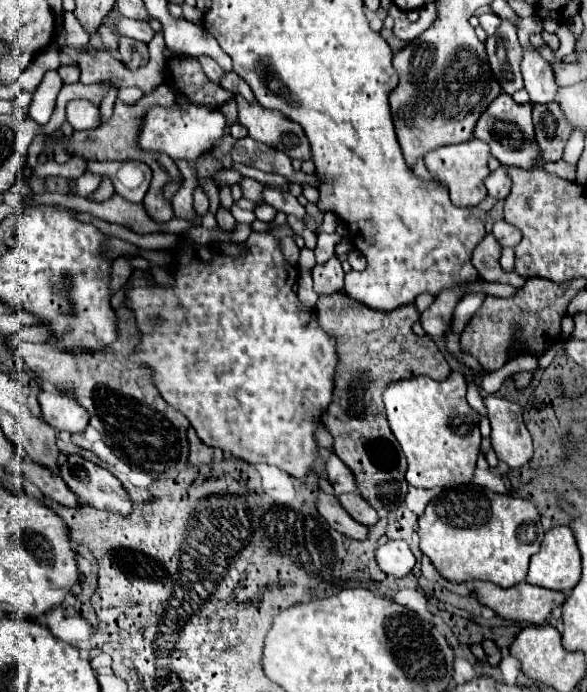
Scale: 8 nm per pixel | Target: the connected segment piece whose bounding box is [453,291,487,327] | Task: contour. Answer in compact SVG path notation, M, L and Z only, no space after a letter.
M479 291L479 293L469 293L469 295L465 295L459 303L457 303L457 307L455 307L455 321L457 321L457 325L459 327L465 327L465 323L467 323L467 319L471 319L471 315L481 307L481 303L483 303L483 299L485 299L487 295L483 293L483 291Z

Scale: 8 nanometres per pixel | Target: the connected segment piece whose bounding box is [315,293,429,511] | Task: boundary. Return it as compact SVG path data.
M345 293L319 295L315 309L321 327L337 337L339 353L333 403L323 415L323 425L329 425L327 429L335 439L335 453L353 471L367 503L377 511L399 507L409 487L405 481L407 459L389 429L381 397L393 381L429 375L419 367L419 347L405 347L405 337L411 337L409 333L413 323L419 321L419 311L415 305L403 305L383 313L357 303Z

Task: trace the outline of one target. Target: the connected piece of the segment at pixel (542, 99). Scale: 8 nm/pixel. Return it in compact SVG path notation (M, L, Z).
M525 49L521 71L523 71L525 89L531 97L531 103L545 105L545 103L555 101L557 85L555 85L555 79L553 79L553 69L549 67L549 63L545 63L541 59L537 49L535 51Z

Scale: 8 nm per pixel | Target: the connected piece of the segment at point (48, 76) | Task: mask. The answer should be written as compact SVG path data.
M47 71L43 75L43 81L33 93L33 103L29 107L29 115L33 121L49 121L53 109L55 109L55 99L59 95L59 89L63 87L63 81L57 71Z

